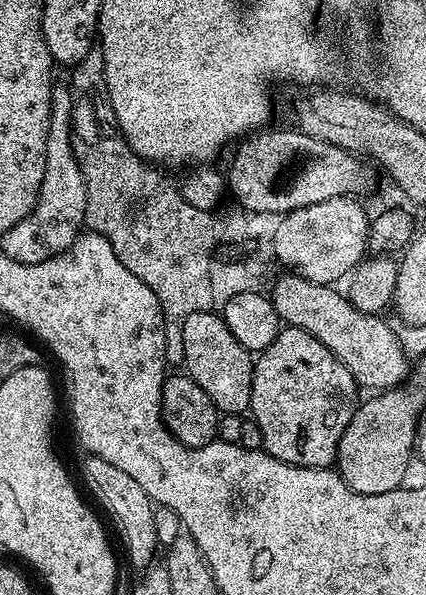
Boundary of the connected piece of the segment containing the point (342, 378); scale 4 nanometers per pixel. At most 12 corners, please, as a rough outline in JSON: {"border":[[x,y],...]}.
{"border":[[305,329],[255,359],[262,450],[330,468],[355,378]]}

